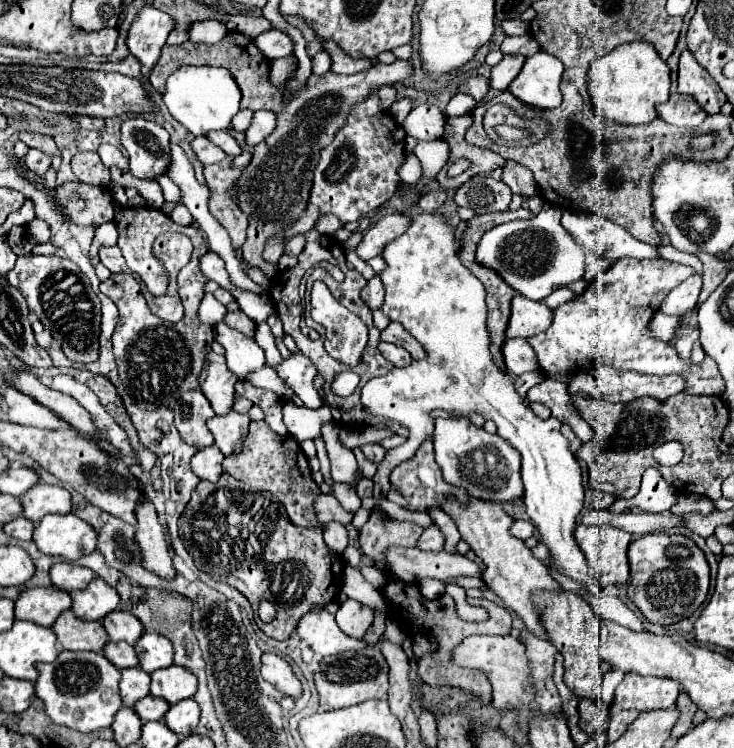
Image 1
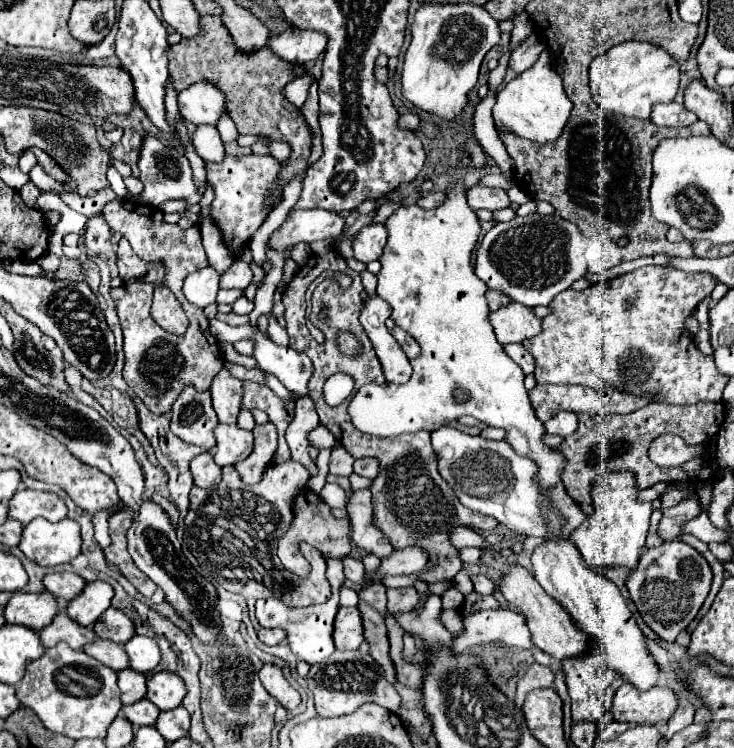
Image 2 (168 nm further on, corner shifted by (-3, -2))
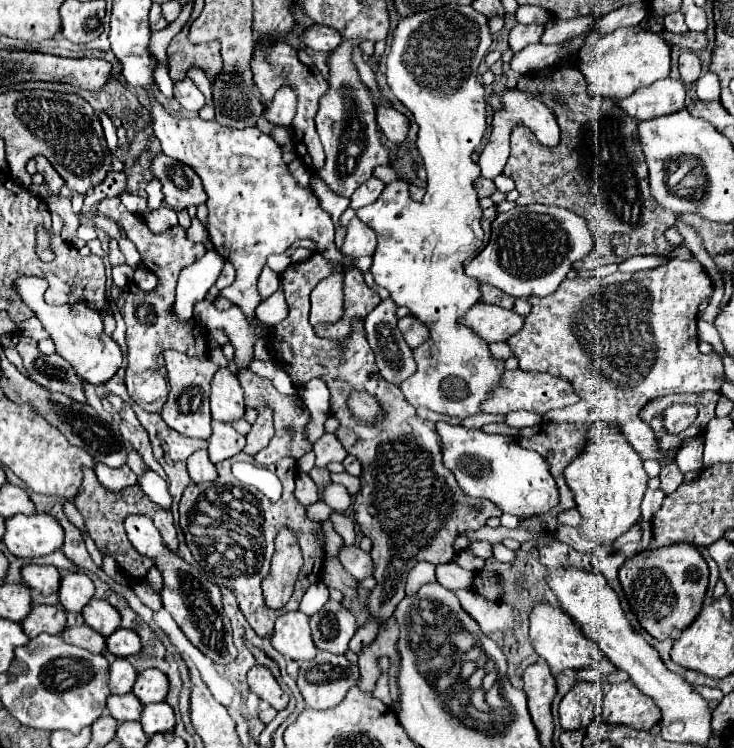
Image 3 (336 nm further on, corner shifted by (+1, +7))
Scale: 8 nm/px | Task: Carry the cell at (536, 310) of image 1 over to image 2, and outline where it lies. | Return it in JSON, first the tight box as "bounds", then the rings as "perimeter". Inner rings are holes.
{"bounds":[489,302,541,346],"perimeter":[[[511,302],[509,306],[491,312],[489,322],[499,344],[503,346],[511,342],[523,342],[541,330],[541,320],[533,314],[533,310],[517,302]]]}

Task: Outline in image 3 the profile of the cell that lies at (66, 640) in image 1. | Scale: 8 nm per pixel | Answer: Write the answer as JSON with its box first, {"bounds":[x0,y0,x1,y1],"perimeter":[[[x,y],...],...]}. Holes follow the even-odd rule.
{"bounds":[21,605,67,639],"perimeter":[[[35,605],[27,619],[21,621],[23,631],[33,639],[39,633],[49,633],[49,635],[61,635],[63,629],[67,627],[67,613],[61,607],[51,607],[51,605]]]}

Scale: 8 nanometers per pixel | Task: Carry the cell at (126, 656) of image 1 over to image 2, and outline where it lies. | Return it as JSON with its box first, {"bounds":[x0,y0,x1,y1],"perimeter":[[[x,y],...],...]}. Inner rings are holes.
{"bounds":[83,638,129,672],"perimeter":[[[97,638],[95,642],[87,644],[87,648],[83,648],[83,652],[89,654],[91,658],[103,662],[105,666],[109,666],[109,668],[115,670],[115,672],[125,670],[125,668],[129,666],[127,652],[123,650],[121,644],[113,644],[113,642],[107,642],[107,640]]]}

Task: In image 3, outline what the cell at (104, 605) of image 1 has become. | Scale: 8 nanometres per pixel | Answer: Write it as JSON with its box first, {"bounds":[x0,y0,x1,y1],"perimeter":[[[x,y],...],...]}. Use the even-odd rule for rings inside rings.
{"bounds":[59,573,95,613],"perimeter":[[[67,573],[61,579],[61,589],[59,589],[59,603],[63,605],[65,611],[79,613],[87,601],[91,601],[95,595],[95,585],[85,573]]]}

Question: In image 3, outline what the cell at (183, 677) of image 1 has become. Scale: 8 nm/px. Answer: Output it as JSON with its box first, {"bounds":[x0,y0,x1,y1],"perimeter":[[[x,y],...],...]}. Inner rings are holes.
{"bounds":[133,669,169,703],"perimeter":[[[145,669],[137,677],[137,683],[133,687],[133,693],[143,703],[165,701],[167,693],[169,693],[169,677],[163,675],[163,671],[159,671],[159,669]]]}

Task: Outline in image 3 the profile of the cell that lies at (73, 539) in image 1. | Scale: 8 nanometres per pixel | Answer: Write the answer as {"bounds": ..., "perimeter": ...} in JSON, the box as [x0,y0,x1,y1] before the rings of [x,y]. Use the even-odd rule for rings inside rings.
{"bounds":[3,515,65,559],"perimeter":[[[15,515],[15,517],[9,517],[5,525],[7,525],[7,531],[3,535],[3,541],[5,541],[7,549],[17,557],[33,559],[33,557],[49,555],[63,547],[65,531],[53,515]]]}

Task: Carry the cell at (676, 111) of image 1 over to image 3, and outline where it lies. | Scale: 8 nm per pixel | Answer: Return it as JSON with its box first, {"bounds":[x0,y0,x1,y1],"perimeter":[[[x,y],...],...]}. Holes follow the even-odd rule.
{"bounds":[617,79,685,121],"perimeter":[[[663,79],[659,83],[653,83],[651,87],[635,91],[635,95],[631,95],[629,99],[617,101],[617,105],[637,121],[649,121],[681,111],[685,107],[685,89],[681,81]]]}

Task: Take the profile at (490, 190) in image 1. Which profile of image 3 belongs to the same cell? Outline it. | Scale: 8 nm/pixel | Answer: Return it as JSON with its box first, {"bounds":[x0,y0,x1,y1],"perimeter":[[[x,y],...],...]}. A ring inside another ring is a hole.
{"bounds":[475,177,497,197],"perimeter":[[[479,177],[479,179],[475,181],[475,191],[477,191],[479,197],[491,197],[491,195],[497,191],[497,187],[495,187],[495,183],[493,183],[491,179]]]}

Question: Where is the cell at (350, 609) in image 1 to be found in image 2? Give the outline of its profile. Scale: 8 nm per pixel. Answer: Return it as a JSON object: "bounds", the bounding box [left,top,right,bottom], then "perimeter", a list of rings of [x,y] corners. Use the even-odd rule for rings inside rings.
{"bounds":[333,608,363,650],"perimeter":[[[339,608],[333,624],[333,640],[337,650],[357,650],[363,642],[363,624],[359,608]]]}

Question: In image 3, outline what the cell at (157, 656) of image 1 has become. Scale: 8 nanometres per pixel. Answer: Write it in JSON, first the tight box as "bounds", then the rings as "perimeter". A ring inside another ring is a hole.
{"bounds":[107,629,143,657],"perimeter":[[[119,629],[107,637],[107,649],[117,657],[129,657],[139,653],[143,649],[143,643],[133,629]]]}

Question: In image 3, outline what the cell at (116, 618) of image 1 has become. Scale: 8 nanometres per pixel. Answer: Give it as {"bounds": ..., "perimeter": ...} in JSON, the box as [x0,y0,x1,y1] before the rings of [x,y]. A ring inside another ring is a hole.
{"bounds":[81,599,121,637],"perimeter":[[[91,599],[81,611],[85,623],[99,631],[103,637],[109,637],[121,627],[121,613],[105,599]]]}

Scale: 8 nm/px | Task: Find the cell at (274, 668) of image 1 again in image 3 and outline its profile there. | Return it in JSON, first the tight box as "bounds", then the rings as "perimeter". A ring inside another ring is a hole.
{"bounds":[247,665,289,711],"perimeter":[[[255,665],[249,673],[247,673],[247,681],[249,687],[255,695],[259,695],[263,701],[271,703],[277,711],[285,709],[289,703],[289,695],[279,687],[279,683],[275,681],[273,673],[265,667],[265,665]]]}

